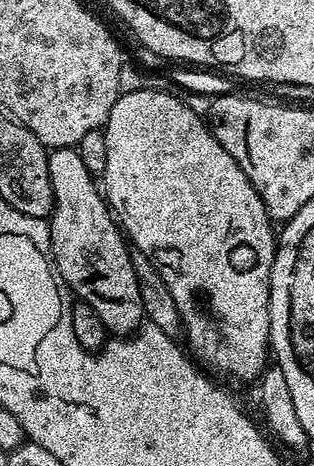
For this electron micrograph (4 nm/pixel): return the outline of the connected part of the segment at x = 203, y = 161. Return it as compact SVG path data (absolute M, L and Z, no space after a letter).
M165 89L125 91L115 101L103 130L107 141L107 169L103 176L103 191L107 196L107 202L114 216L119 220L128 242L132 246L138 247L147 257L151 257L151 261L159 269L163 281L167 281L167 289L171 291L175 309L179 309L183 339L189 342L188 354L206 372L212 373L214 376L230 375L233 379L256 380L267 366L265 358L270 358L271 355L269 278L273 275L273 259L275 260L275 227L269 214L265 212L265 206L259 193L251 185L251 181L247 181L247 173L243 173L243 169L239 169L235 157L231 157L231 153L227 153L227 149L223 149L223 145L219 145L219 141L207 126L206 120L202 116L196 115L191 109L187 109L187 105L183 105L183 101L176 94L168 95Z

